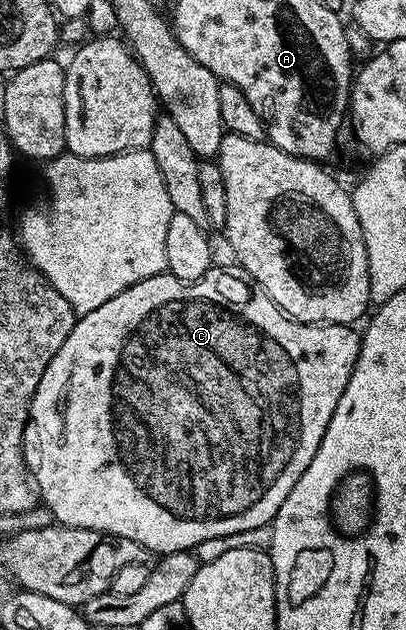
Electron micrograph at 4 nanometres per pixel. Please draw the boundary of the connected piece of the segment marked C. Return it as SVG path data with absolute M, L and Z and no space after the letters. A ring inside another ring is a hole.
M212 267L200 280L189 283L181 281L179 277L173 277L169 271L157 273L155 277L144 279L140 283L120 291L120 295L116 295L112 299L108 299L108 303L96 307L96 311L88 311L75 320L68 339L64 339L60 351L56 351L56 355L52 355L52 363L48 363L44 375L40 375L40 387L36 387L36 395L30 404L30 417L26 421L24 439L22 440L22 454L26 460L27 470L36 486L37 496L40 498L41 504L42 501L46 504L47 511L54 516L51 518L57 524L76 527L77 529L91 529L101 533L111 533L124 539L132 539L143 545L151 554L163 555L194 551L197 550L200 543L204 543L204 539L236 535L240 531L252 531L256 527L270 525L273 522L275 515L284 503L284 499L288 499L288 491L292 491L296 479L300 479L300 475L304 475L308 463L312 463L312 459L324 439L324 431L336 411L336 403L340 403L340 395L344 395L344 387L348 387L348 379L354 370L354 364L362 346L362 339L359 330L348 325L305 325L303 321L296 321L292 317L287 317L279 309L278 304L256 282L251 281L249 277L241 272L238 273L229 273L226 269Z

